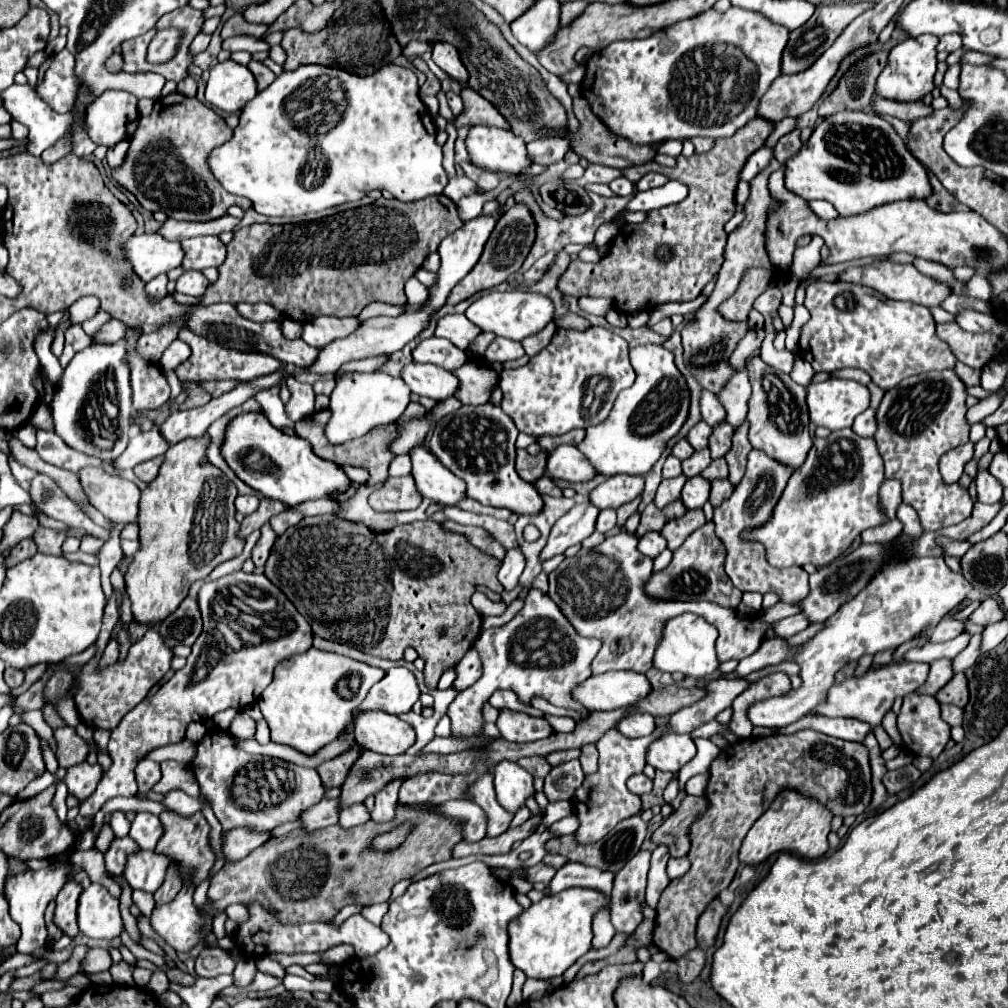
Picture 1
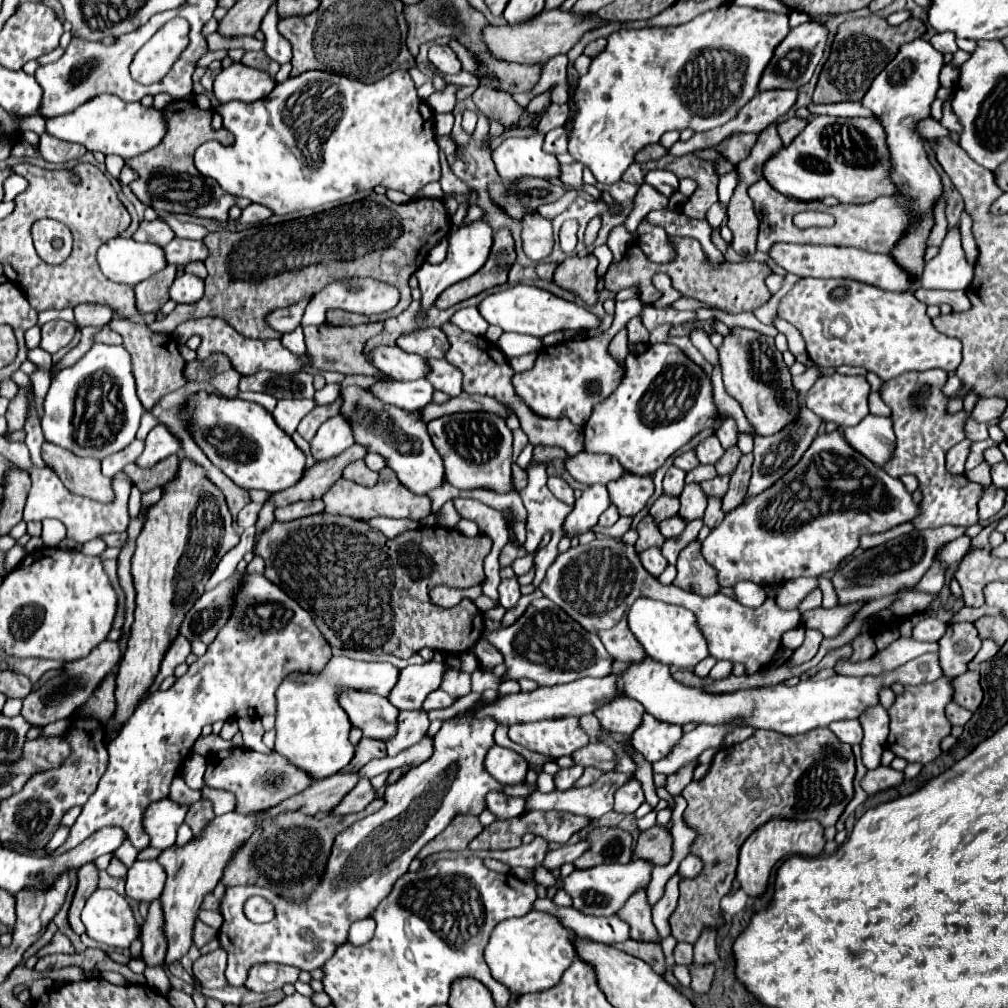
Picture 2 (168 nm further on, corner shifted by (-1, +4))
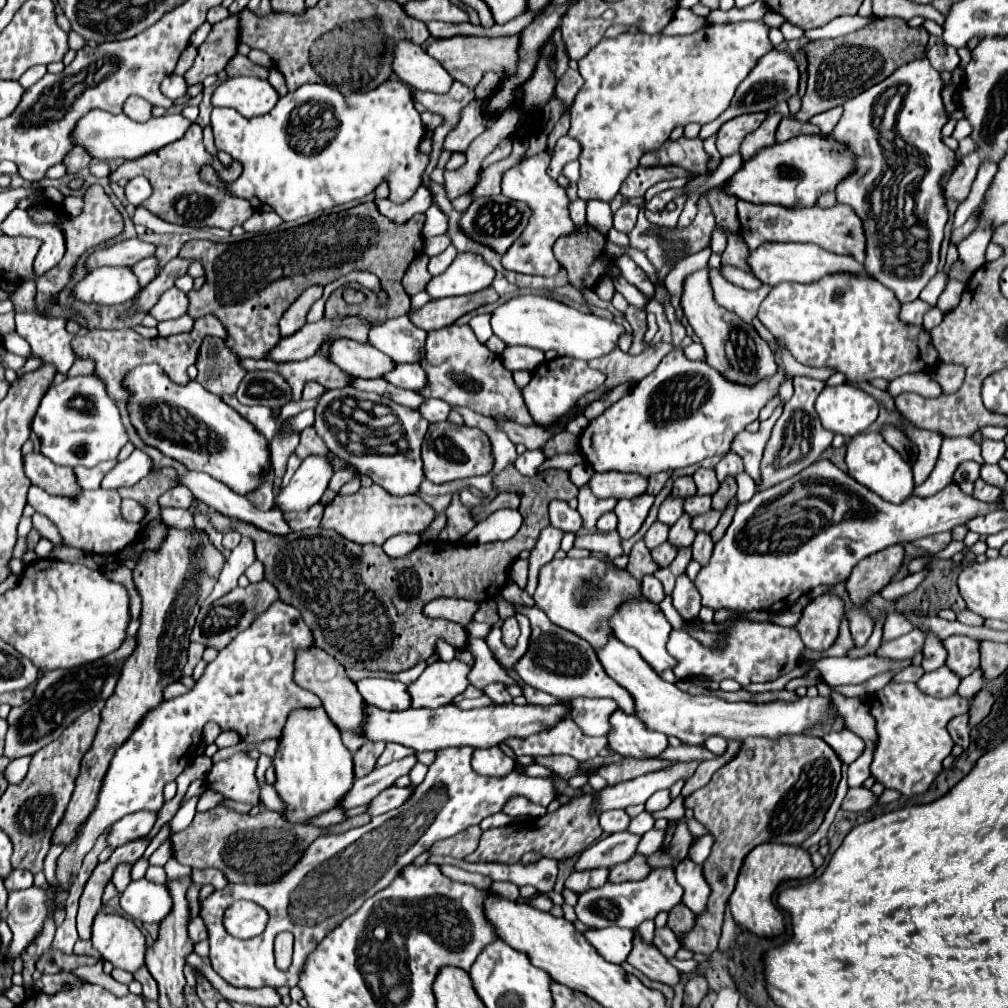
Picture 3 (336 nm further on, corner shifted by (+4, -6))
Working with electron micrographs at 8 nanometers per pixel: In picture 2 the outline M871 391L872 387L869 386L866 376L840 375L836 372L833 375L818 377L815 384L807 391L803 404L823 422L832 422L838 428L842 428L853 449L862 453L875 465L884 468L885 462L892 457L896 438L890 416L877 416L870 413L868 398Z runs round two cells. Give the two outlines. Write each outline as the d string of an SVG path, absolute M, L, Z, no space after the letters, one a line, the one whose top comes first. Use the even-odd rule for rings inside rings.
M836 372L833 375L818 377L815 384L807 391L803 404L823 422L832 422L838 428L845 428L858 425L870 413L868 398L871 391L872 387L869 386L866 376L840 375Z
M868 413L858 425L842 428L848 443L851 444L853 449L862 453L870 461L873 461L875 465L884 468L884 464L892 457L892 451L896 438L893 432L893 423L890 416L877 416L872 413Z

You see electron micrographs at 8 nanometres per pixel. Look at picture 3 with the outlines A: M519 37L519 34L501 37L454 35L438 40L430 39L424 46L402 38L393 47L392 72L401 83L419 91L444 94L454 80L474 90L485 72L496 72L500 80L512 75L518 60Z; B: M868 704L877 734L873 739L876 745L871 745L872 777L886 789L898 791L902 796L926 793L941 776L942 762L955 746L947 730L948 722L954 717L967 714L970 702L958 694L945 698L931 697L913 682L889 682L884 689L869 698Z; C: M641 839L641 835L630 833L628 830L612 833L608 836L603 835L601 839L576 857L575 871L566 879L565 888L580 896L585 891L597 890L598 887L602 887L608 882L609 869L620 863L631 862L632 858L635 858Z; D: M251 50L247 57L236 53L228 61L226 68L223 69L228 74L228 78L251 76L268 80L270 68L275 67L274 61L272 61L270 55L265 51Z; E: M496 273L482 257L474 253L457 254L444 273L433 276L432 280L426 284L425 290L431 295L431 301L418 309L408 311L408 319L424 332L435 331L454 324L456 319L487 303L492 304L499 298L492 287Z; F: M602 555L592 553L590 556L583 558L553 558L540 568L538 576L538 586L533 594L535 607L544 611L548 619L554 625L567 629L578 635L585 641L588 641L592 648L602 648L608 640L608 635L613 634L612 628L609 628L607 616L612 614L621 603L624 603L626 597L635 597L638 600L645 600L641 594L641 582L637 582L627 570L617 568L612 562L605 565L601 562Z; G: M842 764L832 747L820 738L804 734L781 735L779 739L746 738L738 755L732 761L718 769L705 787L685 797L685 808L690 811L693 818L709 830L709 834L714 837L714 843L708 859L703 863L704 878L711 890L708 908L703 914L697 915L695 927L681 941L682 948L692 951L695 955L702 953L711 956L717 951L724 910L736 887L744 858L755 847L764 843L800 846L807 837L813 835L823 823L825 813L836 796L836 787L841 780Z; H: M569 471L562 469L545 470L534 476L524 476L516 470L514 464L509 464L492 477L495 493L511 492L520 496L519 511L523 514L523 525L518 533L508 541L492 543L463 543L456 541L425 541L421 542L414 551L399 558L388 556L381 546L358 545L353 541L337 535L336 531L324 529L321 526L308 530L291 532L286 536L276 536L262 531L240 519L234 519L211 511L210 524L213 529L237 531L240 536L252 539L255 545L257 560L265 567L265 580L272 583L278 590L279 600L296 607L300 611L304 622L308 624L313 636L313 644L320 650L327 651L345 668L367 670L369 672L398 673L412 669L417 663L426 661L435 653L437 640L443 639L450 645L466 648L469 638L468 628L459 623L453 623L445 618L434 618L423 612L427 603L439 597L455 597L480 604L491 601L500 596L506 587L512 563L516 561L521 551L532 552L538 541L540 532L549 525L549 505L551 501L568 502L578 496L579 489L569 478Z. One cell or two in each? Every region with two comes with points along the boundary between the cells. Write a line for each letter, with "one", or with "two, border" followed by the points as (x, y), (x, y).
A: two, border (424, 46), (424, 49), (455, 79)
B: one
C: two, border (608, 869), (601, 867), (589, 870), (575, 870)
D: two, border (247, 55), (252, 61), (269, 69)
E: two, border (491, 286), (471, 294), (433, 298), (431, 300)
F: one
G: one
H: one

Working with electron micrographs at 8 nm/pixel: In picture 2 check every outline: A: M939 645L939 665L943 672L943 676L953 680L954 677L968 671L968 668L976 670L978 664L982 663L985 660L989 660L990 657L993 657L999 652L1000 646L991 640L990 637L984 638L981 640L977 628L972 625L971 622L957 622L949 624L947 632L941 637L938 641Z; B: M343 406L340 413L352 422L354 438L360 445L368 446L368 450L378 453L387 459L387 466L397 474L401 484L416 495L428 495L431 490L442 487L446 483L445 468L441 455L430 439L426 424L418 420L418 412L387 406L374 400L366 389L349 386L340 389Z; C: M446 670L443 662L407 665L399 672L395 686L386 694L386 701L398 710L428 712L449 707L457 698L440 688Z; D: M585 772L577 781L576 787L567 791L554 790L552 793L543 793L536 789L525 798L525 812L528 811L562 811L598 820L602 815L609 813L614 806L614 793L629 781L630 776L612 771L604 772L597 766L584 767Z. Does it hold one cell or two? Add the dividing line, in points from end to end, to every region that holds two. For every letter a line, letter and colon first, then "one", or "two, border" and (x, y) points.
A: two, border (982, 640), (978, 650), (967, 664), (968, 667)
B: one
C: two, border (439, 688), (437, 687), (421, 703), (422, 709)
D: two, border (604, 772), (595, 782), (585, 786), (576, 786)

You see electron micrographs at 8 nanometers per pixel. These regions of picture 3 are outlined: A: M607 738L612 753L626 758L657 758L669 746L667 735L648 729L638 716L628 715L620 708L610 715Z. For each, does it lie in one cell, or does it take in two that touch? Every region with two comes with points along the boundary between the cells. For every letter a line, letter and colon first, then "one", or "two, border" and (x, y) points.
A: one

